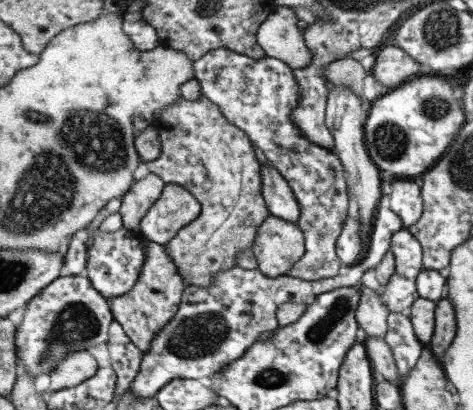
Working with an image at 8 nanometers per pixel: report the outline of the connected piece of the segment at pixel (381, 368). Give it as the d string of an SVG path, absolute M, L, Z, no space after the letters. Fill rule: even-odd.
M366 336L363 344L371 366L374 383L379 383L379 380L385 379L393 385L398 385L397 368L390 347L384 342L384 338Z

